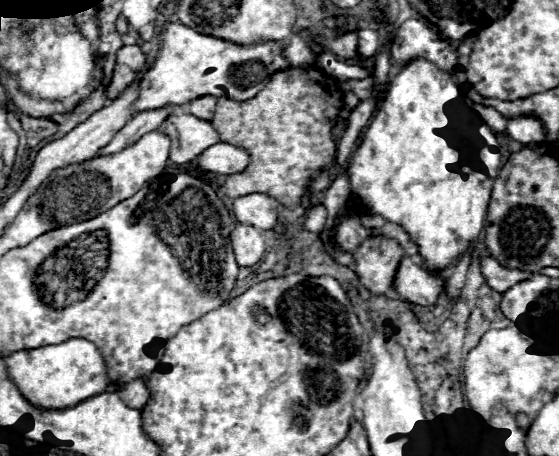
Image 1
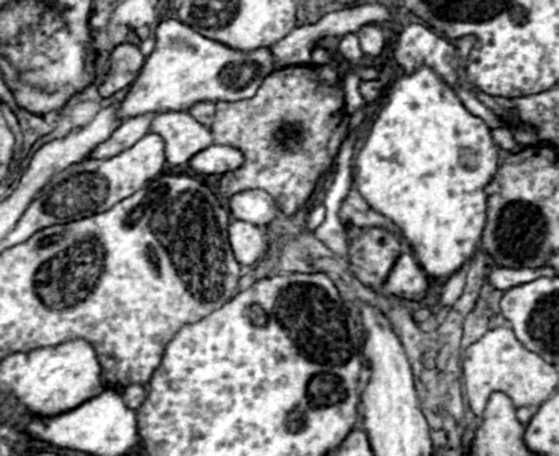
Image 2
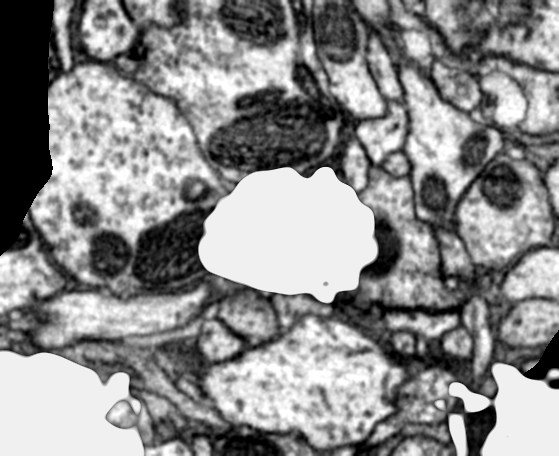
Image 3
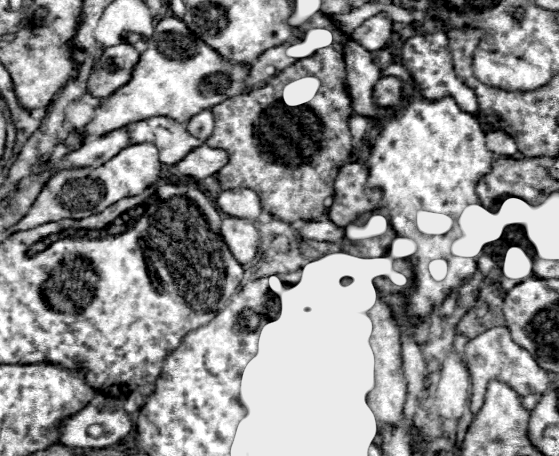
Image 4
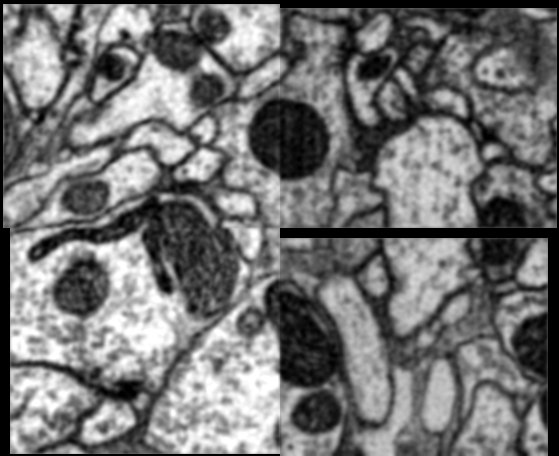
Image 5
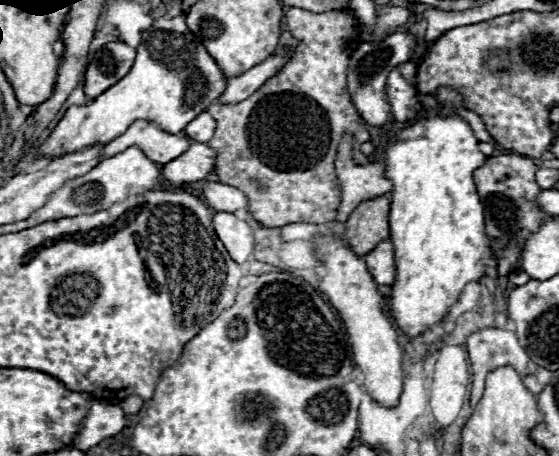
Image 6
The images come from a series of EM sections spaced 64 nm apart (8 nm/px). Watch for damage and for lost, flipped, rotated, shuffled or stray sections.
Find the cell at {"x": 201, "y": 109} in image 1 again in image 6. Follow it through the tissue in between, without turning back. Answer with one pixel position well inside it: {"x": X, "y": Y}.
{"x": 203, "y": 127}

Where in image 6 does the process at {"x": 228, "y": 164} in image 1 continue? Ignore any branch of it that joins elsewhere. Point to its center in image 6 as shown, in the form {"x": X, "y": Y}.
{"x": 198, "y": 162}

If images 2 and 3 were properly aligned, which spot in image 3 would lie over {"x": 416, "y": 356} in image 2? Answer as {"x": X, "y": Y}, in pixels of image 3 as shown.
{"x": 136, "y": 348}

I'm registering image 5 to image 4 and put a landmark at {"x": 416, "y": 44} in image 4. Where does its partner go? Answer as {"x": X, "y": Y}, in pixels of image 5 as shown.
{"x": 413, "y": 51}

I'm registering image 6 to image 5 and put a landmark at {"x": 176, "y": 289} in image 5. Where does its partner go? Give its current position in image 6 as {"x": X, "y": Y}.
{"x": 167, "y": 292}

